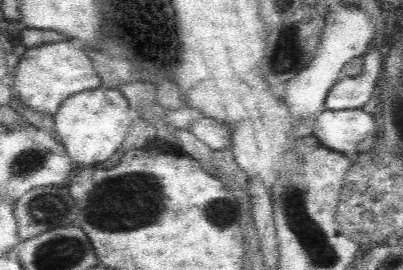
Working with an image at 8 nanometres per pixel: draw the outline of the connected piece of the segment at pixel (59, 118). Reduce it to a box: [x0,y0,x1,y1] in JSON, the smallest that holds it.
[53,85,133,166]

